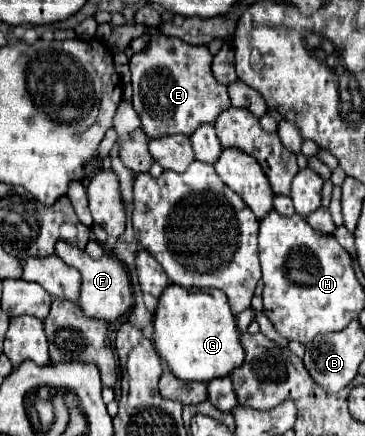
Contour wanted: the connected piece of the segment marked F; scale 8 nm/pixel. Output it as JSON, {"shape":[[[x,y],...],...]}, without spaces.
{"shape":[[[59,240],[55,244],[55,254],[69,266],[73,266],[75,270],[79,270],[81,274],[81,290],[79,290],[79,308],[83,310],[85,316],[89,318],[97,318],[97,320],[105,320],[105,322],[113,322],[117,320],[121,314],[125,314],[131,304],[133,304],[133,296],[131,296],[131,286],[129,286],[129,278],[127,272],[123,268],[123,264],[113,258],[113,256],[101,256],[99,260],[93,260],[85,250],[79,250],[63,240]]]}

